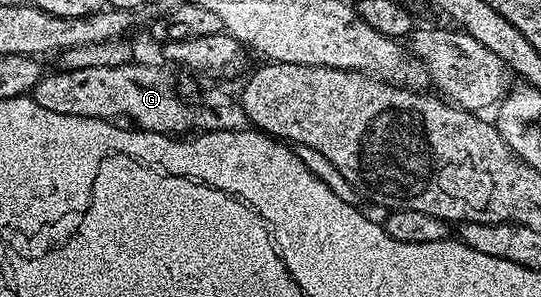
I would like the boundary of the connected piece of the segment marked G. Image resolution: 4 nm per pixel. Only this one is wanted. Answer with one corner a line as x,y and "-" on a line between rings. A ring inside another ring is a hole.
130,62
117,67
83,67
79,69
64,69
63,72
46,73
31,91
33,100
45,110
57,114
75,114
77,117
99,117
101,120
119,120
121,116
131,118
139,128
146,132
167,133
183,136
192,133
202,121
202,129
206,132
221,130
243,129
250,125
240,101
221,90
211,90
203,96
203,107
197,102
194,90
179,84
177,76
170,67
153,64
137,64

